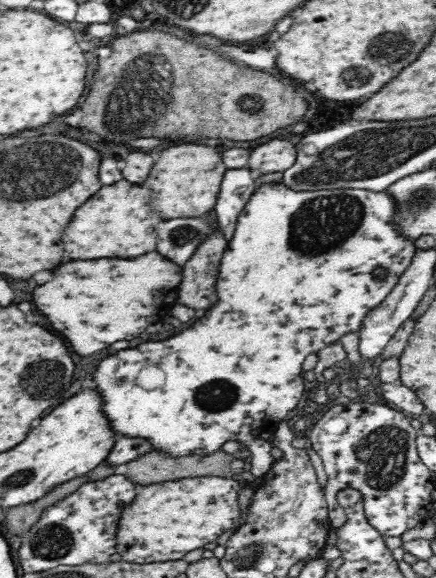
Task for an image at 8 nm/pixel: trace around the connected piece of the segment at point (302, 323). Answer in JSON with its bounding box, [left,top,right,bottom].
[95,183,415,476]

